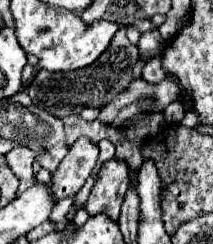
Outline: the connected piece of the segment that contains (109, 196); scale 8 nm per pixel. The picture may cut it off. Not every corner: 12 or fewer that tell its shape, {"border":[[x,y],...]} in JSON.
{"border":[[109,160],[85,204],[89,216],[119,220],[129,186],[125,162]]}

